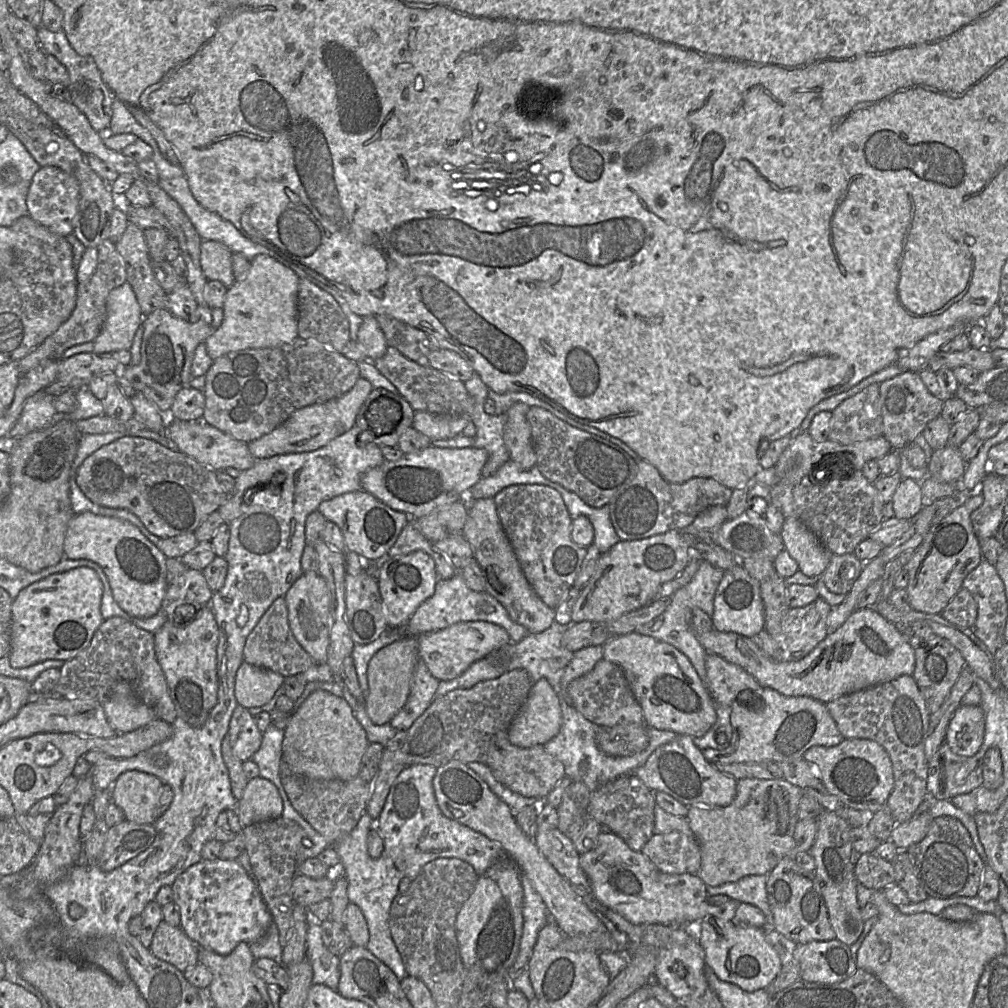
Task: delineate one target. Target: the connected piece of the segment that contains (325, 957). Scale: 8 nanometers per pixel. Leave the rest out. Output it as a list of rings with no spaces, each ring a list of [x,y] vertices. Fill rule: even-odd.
[[[309,915],[306,937],[306,959],[313,969],[313,984],[337,990],[340,979],[340,957],[334,955],[322,940],[321,922]]]

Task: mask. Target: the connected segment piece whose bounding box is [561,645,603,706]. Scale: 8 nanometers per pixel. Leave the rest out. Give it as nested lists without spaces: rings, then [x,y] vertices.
[[[589,645],[573,652],[573,657],[566,666],[561,678],[561,693],[568,705],[572,706],[572,699],[568,693],[568,684],[574,679],[590,672],[602,658],[603,645]]]

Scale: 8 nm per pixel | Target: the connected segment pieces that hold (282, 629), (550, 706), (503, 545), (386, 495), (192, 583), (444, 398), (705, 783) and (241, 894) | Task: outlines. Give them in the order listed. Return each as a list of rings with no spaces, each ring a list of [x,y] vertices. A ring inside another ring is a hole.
[[[280,597],[272,603],[248,635],[243,650],[243,659],[248,664],[272,670],[285,678],[302,674],[316,664],[297,642],[290,629],[284,597]]]
[[[542,678],[534,683],[507,735],[511,744],[520,748],[543,746],[559,733],[561,726],[559,696],[550,683]]]
[[[479,498],[471,501],[467,509],[462,535],[471,545],[474,557],[480,565],[486,591],[503,605],[511,619],[524,626],[529,634],[542,632],[551,626],[555,620],[555,609],[547,606],[541,600],[524,576],[512,545],[501,525],[493,498]]]
[[[429,445],[427,448],[404,455],[395,461],[385,460],[361,477],[361,490],[371,493],[390,508],[417,519],[437,509],[461,500],[482,478],[482,469],[488,459],[483,448],[446,448]]]
[[[187,568],[173,582],[168,583],[160,609],[164,612],[166,620],[177,626],[183,626],[195,617],[198,609],[210,605],[212,595],[213,592],[208,587],[202,571]]]
[[[389,346],[383,356],[374,360],[374,365],[416,411],[451,416],[471,415],[473,411],[474,399],[466,390],[464,382],[440,370],[421,365],[394,347]]]
[[[678,735],[671,742],[659,746],[649,756],[644,765],[632,774],[638,777],[653,792],[669,794],[685,806],[703,805],[724,807],[732,803],[736,796],[737,780],[720,773],[708,762],[702,751],[688,735]]]
[[[202,859],[181,873],[171,887],[173,902],[180,912],[180,927],[199,948],[207,948],[218,954],[227,955],[240,942],[249,944],[259,940],[274,922],[255,879],[236,860]]]

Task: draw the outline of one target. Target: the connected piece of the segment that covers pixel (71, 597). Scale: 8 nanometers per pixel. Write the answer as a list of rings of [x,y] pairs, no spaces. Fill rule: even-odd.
[[[88,567],[56,573],[23,588],[12,601],[10,665],[26,668],[50,659],[68,661],[87,648],[104,620],[100,613],[102,594],[103,585],[97,573]]]

